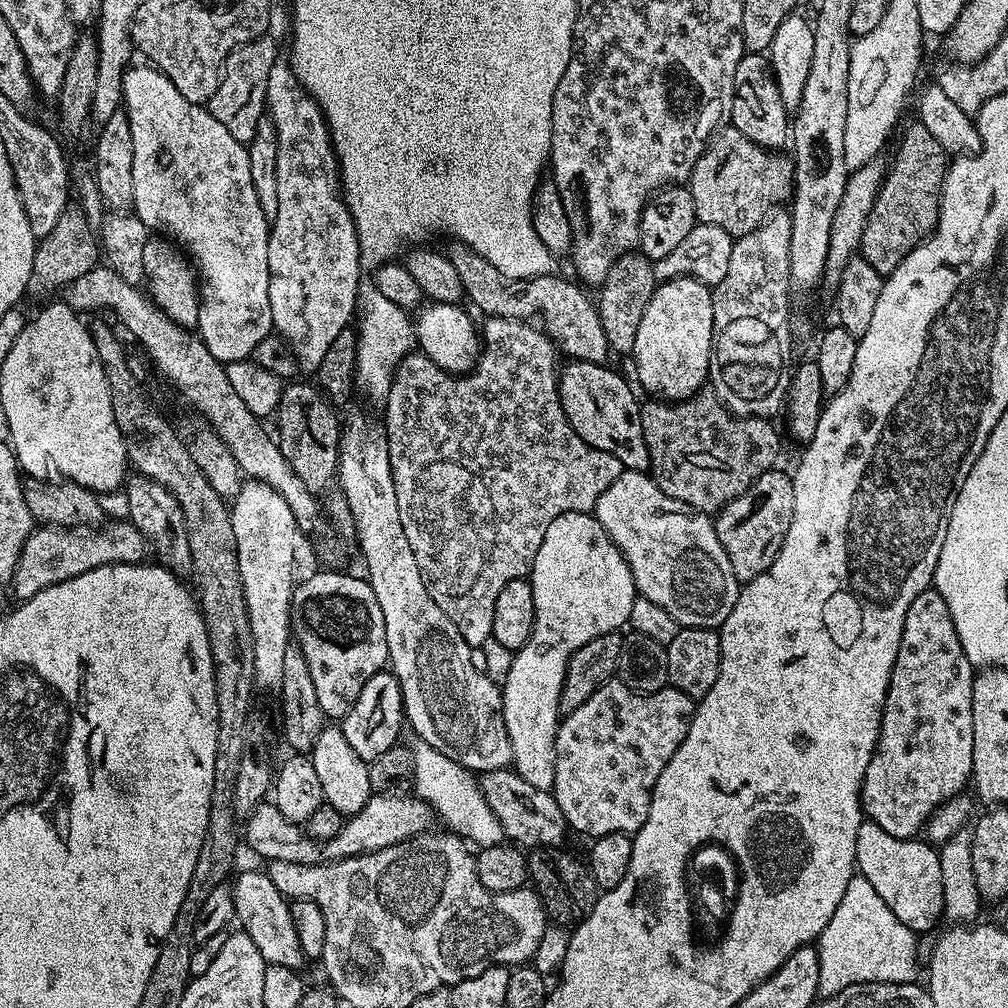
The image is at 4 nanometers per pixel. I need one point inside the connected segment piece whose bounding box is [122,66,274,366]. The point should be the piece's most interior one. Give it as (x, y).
(192, 185)

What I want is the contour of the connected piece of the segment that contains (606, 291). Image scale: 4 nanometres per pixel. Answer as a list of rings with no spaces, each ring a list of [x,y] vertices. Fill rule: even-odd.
[[[639,251],[627,252],[625,256],[618,258],[614,262],[614,266],[610,266],[604,283],[599,289],[599,292],[601,292],[600,300],[598,296],[598,307],[602,318],[602,330],[606,330],[606,342],[613,353],[624,352],[624,354],[631,354],[634,350],[634,338],[638,338],[638,325],[642,322],[642,314],[646,314],[646,306],[650,306],[652,291],[655,290],[658,283],[652,265],[653,261]]]

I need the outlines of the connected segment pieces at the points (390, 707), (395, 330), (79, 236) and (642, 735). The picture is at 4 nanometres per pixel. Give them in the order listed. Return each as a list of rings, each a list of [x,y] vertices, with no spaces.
[[[385,670],[374,674],[374,678],[370,678],[370,682],[362,686],[362,694],[358,694],[354,706],[350,706],[350,710],[339,724],[340,732],[344,735],[349,750],[356,755],[353,757],[360,762],[371,762],[398,744],[401,739],[400,726],[403,727],[405,722],[404,699],[400,683],[391,670]]]
[[[368,286],[358,296],[358,324],[356,369],[354,384],[366,395],[383,401],[392,388],[392,378],[396,368],[404,361],[414,348],[414,324],[409,313],[403,308],[394,306],[390,298],[386,298],[374,286]]]
[[[69,206],[58,218],[58,226],[49,236],[43,237],[36,245],[34,270],[30,270],[27,295],[36,296],[39,292],[54,292],[66,288],[82,274],[98,267],[102,260],[102,249],[98,232],[90,228],[86,214],[79,206]]]
[[[613,678],[594,690],[582,706],[567,713],[556,731],[556,765],[551,793],[556,797],[569,829],[573,833],[581,832],[587,838],[615,832],[635,834],[646,822],[646,814],[650,814],[650,798],[658,774],[666,770],[670,758],[674,758],[674,750],[682,746],[696,706],[693,697],[682,694],[677,688],[667,686],[644,695]]]

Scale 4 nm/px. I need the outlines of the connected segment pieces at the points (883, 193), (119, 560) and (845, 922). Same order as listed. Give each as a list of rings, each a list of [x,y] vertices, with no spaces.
[[[919,122],[905,123],[900,136],[900,149],[896,152],[892,164],[887,169],[884,185],[876,196],[874,206],[870,210],[870,218],[866,222],[866,230],[862,230],[862,238],[858,249],[874,270],[881,274],[894,271],[918,245],[932,235],[940,213],[940,191],[944,188],[944,176],[948,173],[949,153]]]
[[[124,518],[113,524],[105,522],[94,528],[36,526],[26,538],[22,554],[12,569],[10,592],[17,596],[17,601],[23,602],[58,582],[86,574],[86,570],[107,564],[138,564],[147,561],[149,556],[150,545],[147,538]]]
[[[853,875],[850,886],[846,886],[846,894],[842,894],[842,902],[838,902],[838,910],[834,910],[834,918],[826,922],[826,930],[822,930],[818,941],[820,996],[833,996],[851,984],[913,983],[917,979],[916,940],[917,933],[894,916],[870,882],[862,875]]]

